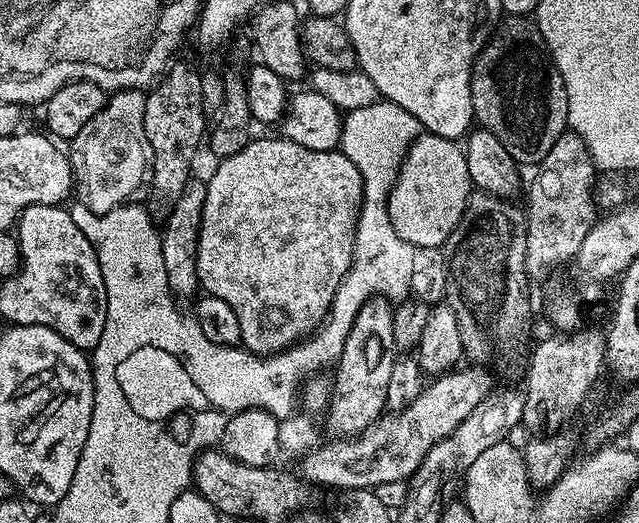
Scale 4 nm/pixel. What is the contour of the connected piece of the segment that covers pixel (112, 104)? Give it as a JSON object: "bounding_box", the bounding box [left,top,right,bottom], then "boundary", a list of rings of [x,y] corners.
{"bounding_box":[68,89,151,213],"boundary":[[[119,89],[107,100],[103,109],[98,112],[86,126],[80,130],[80,135],[76,135],[68,142],[68,156],[70,159],[70,171],[74,174],[74,189],[76,190],[77,200],[84,203],[84,207],[88,207],[94,213],[107,213],[115,209],[117,205],[127,204],[131,200],[130,197],[142,185],[142,180],[147,180],[148,166],[151,164],[150,160],[150,146],[146,143],[146,136],[144,135],[144,107],[146,106],[146,93],[140,89]]]}

